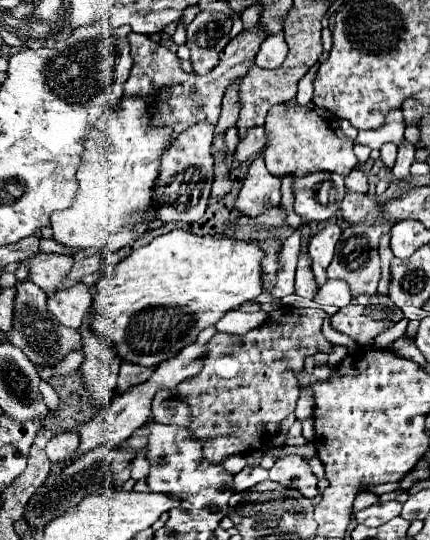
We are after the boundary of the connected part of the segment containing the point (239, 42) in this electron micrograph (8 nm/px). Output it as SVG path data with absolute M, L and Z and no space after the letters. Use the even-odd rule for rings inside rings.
M255 26L249 32L241 32L237 38L233 38L223 56L219 56L219 64L205 76L197 74L187 74L179 68L179 58L171 54L167 48L161 44L149 40L143 34L129 34L129 44L131 44L131 58L133 58L133 68L131 74L125 82L123 98L143 98L147 102L147 114L149 120L155 128L169 128L171 138L175 140L183 130L191 128L197 122L209 122L217 124L219 112L221 112L221 98L225 90L247 72L247 68L253 64L253 58L265 40L263 32ZM167 94L167 98L163 98Z

